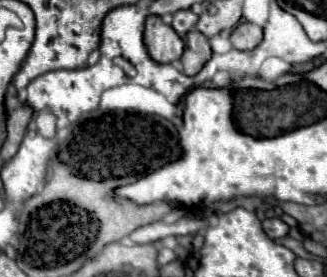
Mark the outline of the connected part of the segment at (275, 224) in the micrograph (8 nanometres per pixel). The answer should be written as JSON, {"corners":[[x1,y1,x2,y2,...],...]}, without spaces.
{"corners":[[273,217,273,219,265,219,265,221,263,221,263,231,265,231,271,239,281,239,281,237,287,235,289,227,287,227,287,223,283,223,281,219]]}

